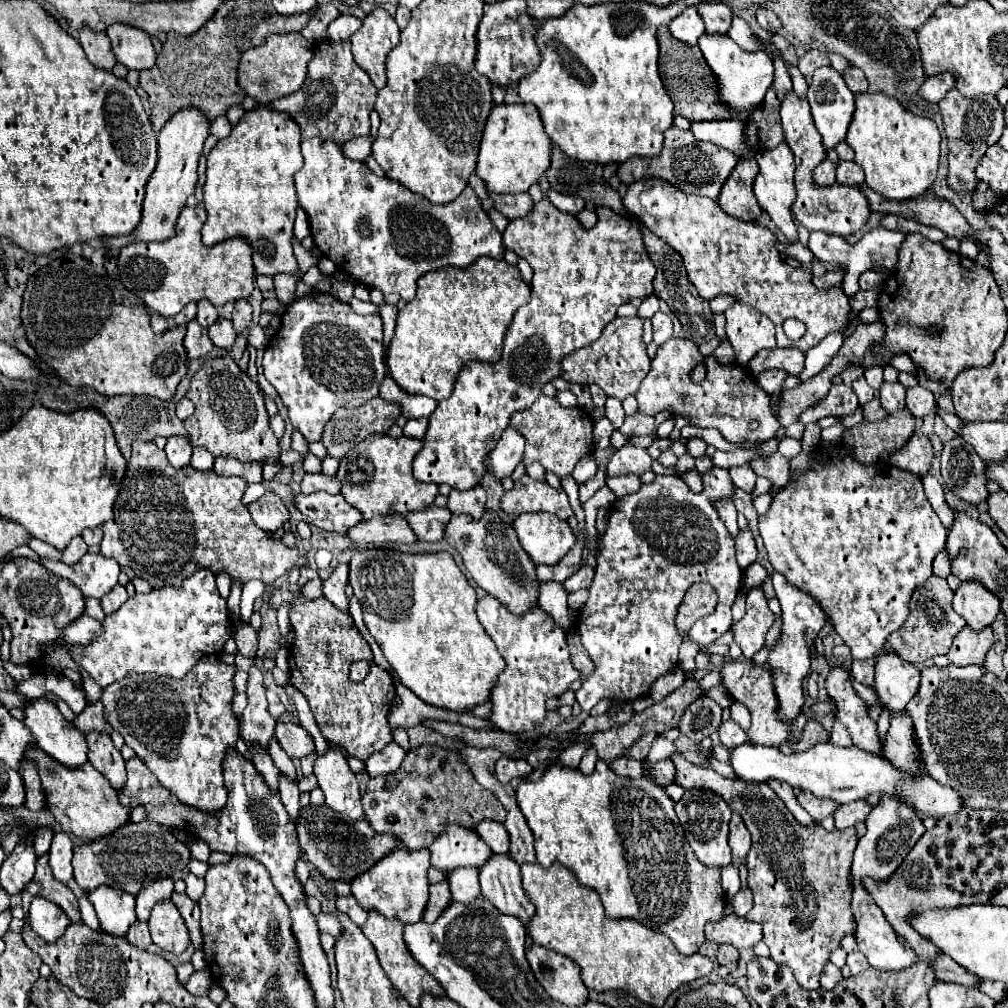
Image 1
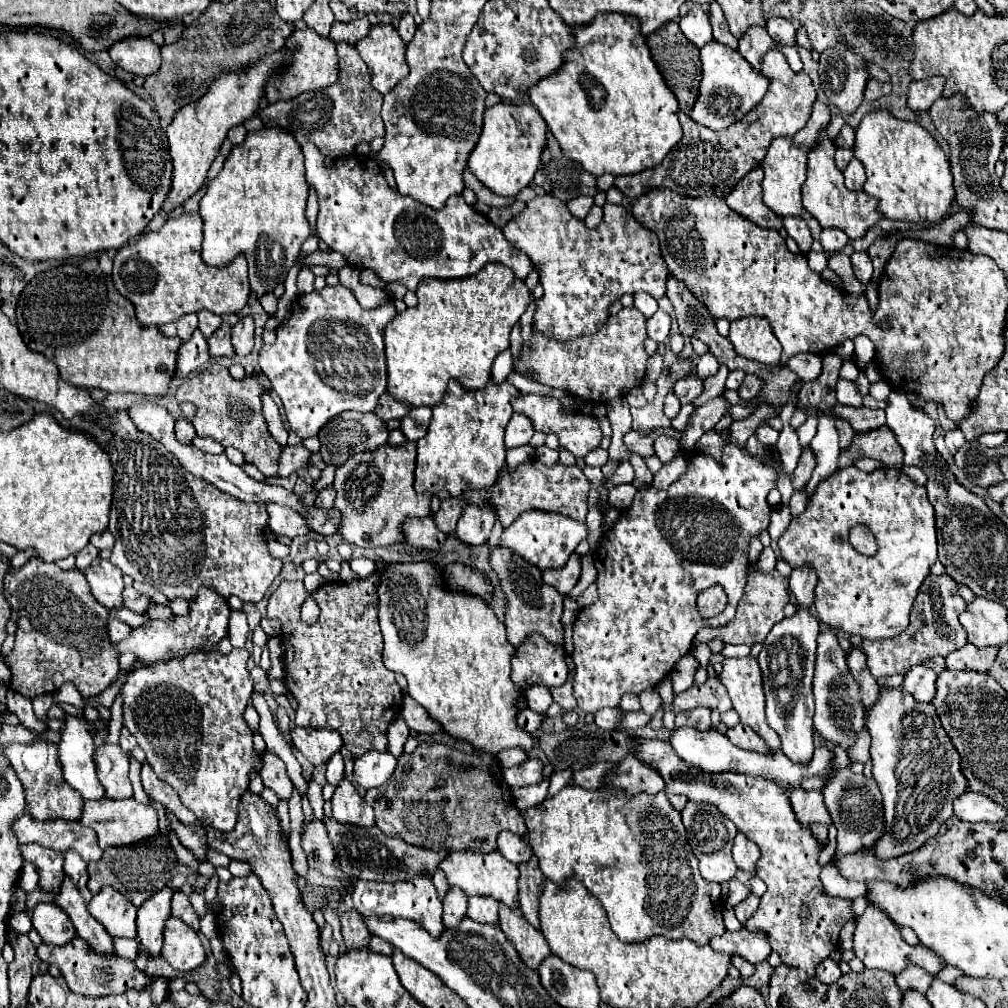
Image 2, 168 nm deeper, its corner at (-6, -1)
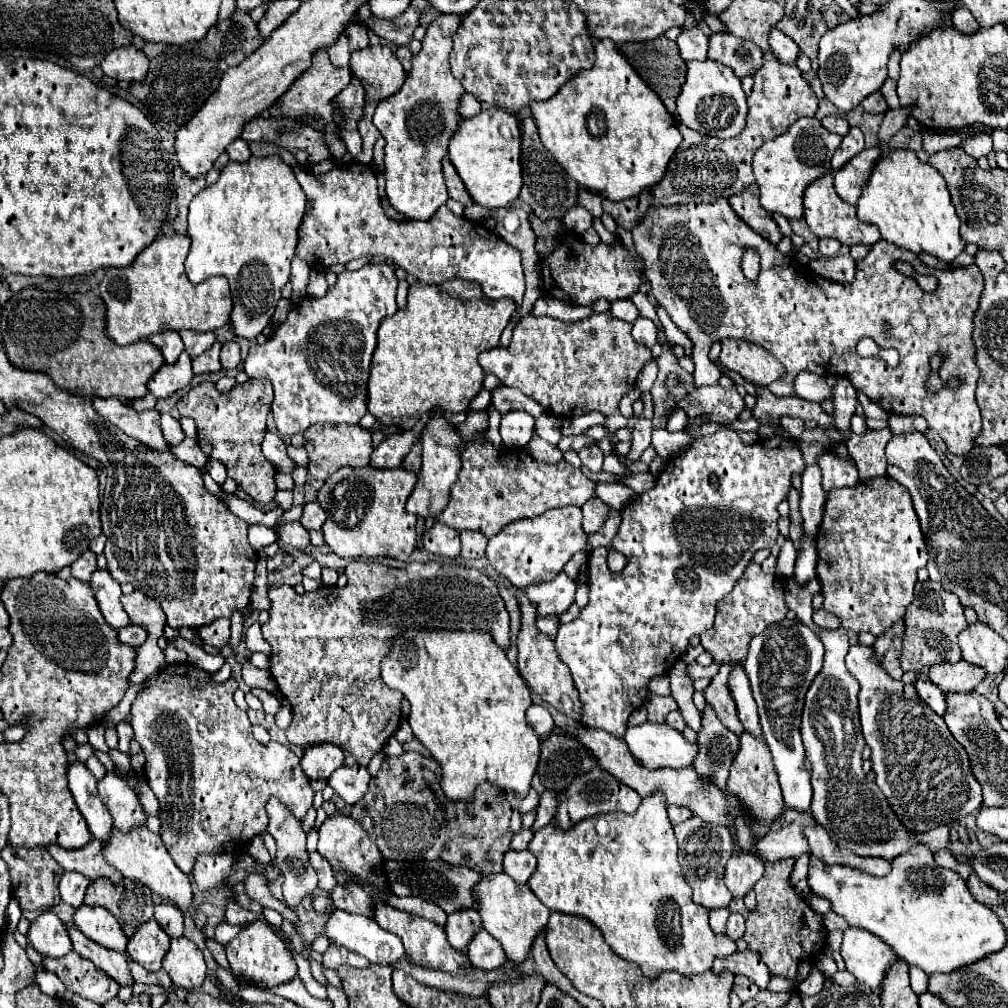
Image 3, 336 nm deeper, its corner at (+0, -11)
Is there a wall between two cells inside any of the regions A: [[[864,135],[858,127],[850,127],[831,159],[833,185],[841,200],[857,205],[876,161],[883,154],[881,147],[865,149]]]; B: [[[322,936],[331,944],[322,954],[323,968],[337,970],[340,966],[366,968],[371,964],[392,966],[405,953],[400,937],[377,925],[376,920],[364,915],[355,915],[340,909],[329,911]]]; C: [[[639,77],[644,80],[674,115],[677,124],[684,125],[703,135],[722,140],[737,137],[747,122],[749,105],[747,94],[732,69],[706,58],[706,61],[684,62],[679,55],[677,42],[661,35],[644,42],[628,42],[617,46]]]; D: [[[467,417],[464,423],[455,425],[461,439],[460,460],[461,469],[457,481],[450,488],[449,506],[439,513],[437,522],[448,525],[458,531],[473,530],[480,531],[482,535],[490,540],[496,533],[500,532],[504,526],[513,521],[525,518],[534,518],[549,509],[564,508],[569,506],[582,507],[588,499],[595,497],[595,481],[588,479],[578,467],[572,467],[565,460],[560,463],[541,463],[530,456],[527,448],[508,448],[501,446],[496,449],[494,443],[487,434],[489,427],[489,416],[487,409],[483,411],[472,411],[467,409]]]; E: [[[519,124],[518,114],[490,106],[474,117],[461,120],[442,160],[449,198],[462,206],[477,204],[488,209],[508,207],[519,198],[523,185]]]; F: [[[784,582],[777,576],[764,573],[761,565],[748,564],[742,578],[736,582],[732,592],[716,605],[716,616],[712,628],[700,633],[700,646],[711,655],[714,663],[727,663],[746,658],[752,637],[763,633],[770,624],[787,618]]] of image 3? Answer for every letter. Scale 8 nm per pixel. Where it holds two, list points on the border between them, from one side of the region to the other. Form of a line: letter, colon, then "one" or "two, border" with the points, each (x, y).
A: two, border (864, 149), (852, 156), (839, 168), (833, 170)
B: two, border (331, 944), (335, 943), (358, 952), (370, 964)
C: two, border (686, 62), (685, 78), (675, 98), (676, 105), (673, 113)
D: one
E: two, border (447, 156), (461, 180), (473, 203)
F: one

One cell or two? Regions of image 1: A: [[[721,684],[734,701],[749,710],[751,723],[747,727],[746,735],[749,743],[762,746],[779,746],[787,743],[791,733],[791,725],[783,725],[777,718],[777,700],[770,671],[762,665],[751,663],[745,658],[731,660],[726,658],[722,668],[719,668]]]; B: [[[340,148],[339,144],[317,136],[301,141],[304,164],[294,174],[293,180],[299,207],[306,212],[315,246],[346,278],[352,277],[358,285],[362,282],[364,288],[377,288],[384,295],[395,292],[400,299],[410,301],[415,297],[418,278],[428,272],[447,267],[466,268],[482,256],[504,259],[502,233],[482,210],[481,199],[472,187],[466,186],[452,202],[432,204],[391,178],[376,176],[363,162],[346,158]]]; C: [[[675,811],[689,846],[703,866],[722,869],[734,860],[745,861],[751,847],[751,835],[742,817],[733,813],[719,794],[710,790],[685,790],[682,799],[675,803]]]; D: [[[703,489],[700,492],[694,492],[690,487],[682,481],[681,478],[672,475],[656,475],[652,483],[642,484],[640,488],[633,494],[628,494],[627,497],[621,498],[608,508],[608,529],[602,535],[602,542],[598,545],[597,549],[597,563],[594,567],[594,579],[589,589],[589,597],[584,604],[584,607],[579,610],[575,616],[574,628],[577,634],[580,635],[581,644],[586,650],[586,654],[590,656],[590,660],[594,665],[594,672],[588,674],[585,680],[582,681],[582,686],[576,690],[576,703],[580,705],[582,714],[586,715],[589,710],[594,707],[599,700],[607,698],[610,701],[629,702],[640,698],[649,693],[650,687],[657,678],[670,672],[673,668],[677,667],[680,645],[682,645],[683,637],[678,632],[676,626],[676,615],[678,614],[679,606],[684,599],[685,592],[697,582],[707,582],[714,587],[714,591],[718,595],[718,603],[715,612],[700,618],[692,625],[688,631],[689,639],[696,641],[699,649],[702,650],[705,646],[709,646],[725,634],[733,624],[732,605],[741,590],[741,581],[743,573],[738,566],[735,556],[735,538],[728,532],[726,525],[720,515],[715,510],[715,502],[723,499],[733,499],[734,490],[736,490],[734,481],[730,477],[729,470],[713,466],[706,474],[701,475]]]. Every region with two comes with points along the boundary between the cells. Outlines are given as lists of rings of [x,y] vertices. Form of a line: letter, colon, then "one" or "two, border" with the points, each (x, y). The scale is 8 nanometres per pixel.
A: one
B: one
C: two, border (733, 813), (728, 822), (727, 835), (728, 848), (733, 860)
D: one

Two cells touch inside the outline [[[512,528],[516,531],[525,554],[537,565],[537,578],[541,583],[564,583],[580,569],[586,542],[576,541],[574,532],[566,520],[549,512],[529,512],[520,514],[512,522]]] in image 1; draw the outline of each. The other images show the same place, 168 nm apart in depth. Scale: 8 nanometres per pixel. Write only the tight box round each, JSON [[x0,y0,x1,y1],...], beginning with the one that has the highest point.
[[512,512,577,565],[537,540,585,583]]

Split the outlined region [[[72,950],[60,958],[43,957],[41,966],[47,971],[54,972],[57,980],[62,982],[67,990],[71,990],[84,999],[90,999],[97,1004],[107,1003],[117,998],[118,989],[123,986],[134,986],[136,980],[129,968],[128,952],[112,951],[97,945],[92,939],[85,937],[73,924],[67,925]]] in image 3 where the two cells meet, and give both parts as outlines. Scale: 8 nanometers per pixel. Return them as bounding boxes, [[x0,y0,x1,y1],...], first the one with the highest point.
[[67,924,136,986],[43,951,121,1004]]

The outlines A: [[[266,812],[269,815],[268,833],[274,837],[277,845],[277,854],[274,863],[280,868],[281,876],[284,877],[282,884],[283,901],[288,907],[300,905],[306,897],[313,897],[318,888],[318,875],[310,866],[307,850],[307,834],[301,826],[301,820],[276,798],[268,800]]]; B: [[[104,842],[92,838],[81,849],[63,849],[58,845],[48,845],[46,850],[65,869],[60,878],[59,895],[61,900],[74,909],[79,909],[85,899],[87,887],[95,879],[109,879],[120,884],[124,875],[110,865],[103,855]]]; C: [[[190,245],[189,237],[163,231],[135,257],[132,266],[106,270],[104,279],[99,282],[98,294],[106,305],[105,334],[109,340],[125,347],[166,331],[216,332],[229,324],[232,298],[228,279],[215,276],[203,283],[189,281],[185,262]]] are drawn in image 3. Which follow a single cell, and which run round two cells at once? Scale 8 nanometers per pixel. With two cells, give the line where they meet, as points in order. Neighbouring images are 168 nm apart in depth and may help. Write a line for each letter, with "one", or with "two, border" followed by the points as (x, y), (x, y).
A: one
B: two, border (65, 872), (79, 872), (91, 880)
C: one

